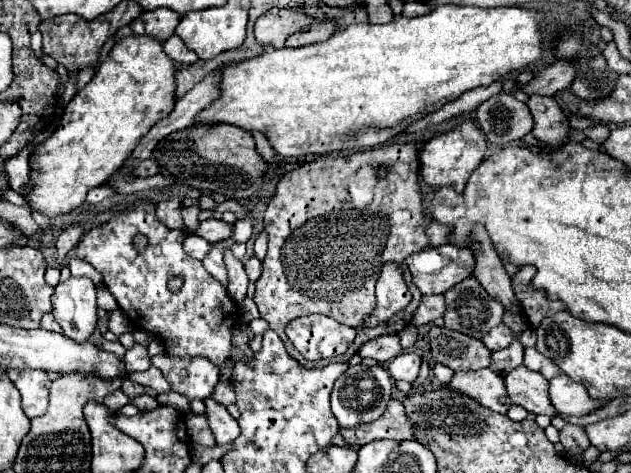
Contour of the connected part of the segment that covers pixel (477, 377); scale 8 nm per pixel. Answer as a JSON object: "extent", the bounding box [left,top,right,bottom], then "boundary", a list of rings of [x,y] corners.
{"extent":[445,368,511,414],"boundary":[[[489,368],[477,372],[455,372],[453,380],[445,388],[463,392],[473,400],[477,400],[481,406],[487,406],[499,414],[507,414],[511,406],[503,378],[491,372]]]}

